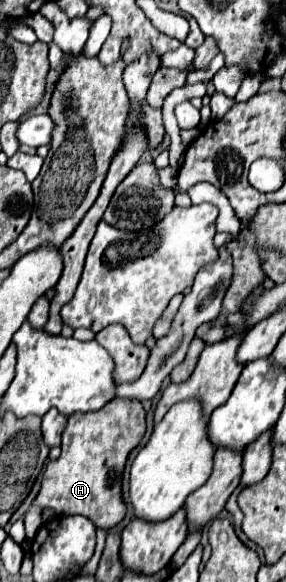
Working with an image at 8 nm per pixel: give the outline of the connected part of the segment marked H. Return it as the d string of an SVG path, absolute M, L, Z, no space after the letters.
M114 398L96 412L76 413L68 418L62 434L62 454L58 460L48 462L42 474L40 494L26 514L26 538L32 540L40 526L40 510L50 508L56 514L82 514L88 516L98 528L116 526L126 506L122 502L122 470L128 454L140 444L146 432L146 412L140 400Z

